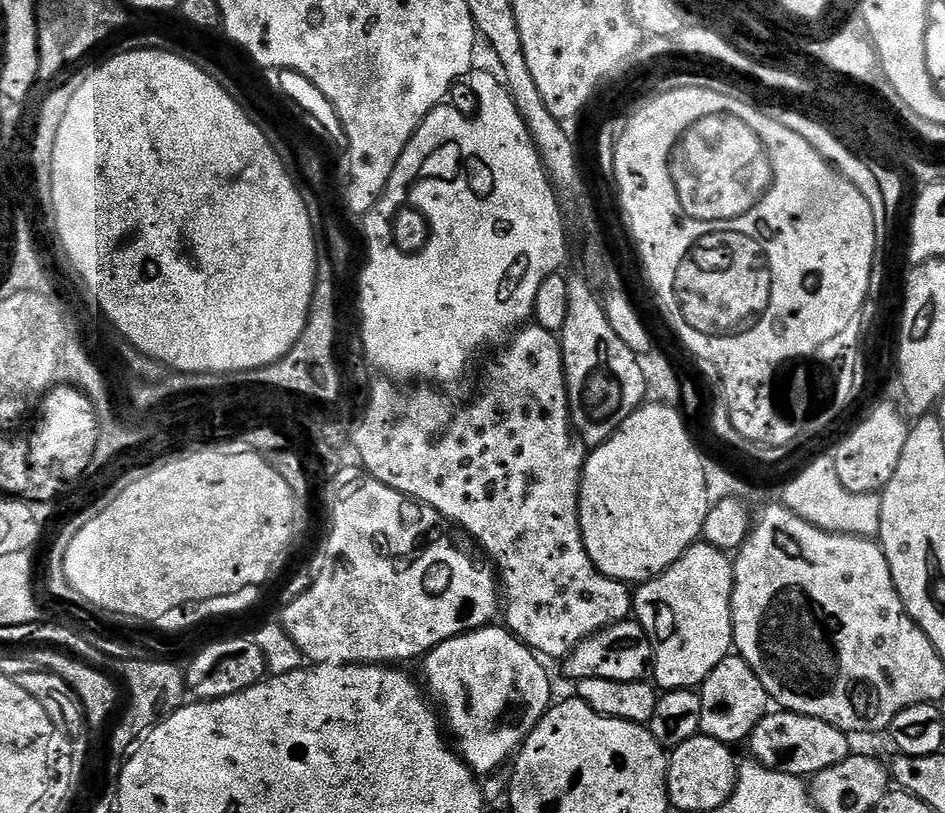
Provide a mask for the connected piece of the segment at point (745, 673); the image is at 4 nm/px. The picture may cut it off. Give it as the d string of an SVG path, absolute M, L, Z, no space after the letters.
M738 654L722 658L722 662L710 670L698 691L702 702L701 733L729 746L743 745L751 736L754 726L758 726L760 719L770 711L766 686L762 686L758 674L754 674L754 670L750 670L748 663Z

